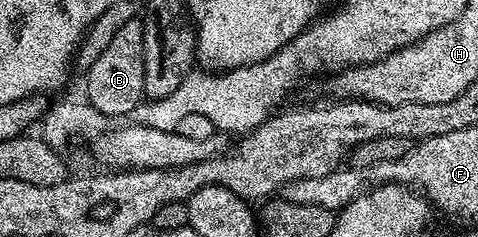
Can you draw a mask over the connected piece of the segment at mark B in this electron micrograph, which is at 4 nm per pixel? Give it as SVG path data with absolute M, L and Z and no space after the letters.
M140 17L127 20L119 32L111 39L111 44L100 54L99 60L91 64L84 75L85 94L90 106L96 108L106 119L121 118L132 115L132 112L145 98L143 84L143 21Z

